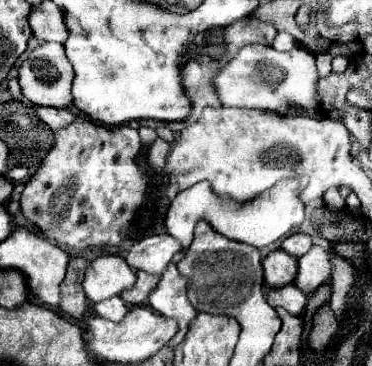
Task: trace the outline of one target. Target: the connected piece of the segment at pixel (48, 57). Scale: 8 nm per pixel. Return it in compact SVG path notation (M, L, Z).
M41 44L35 48L19 68L19 86L23 96L33 102L35 106L53 106L53 108L67 108L73 104L71 98L71 82L73 82L73 66L69 64L63 44Z

